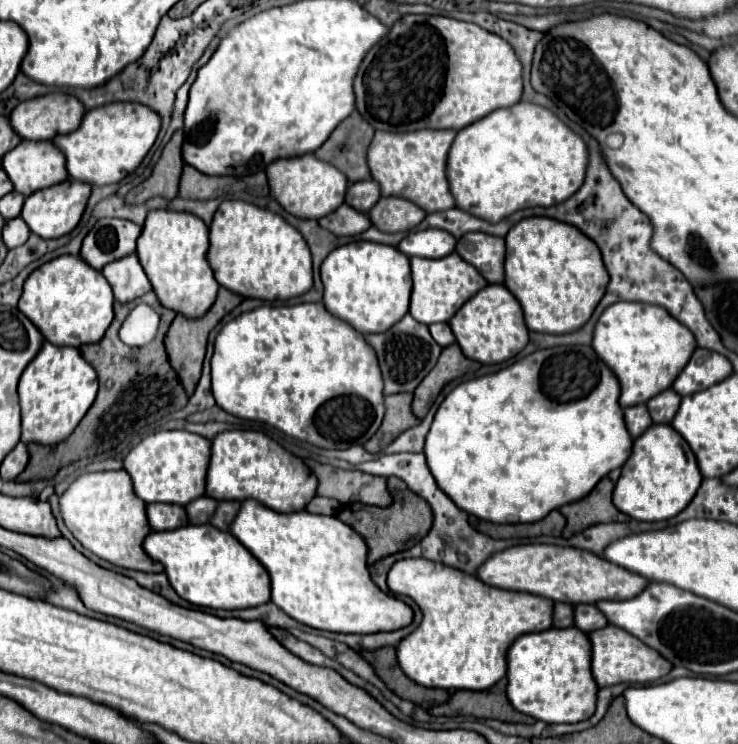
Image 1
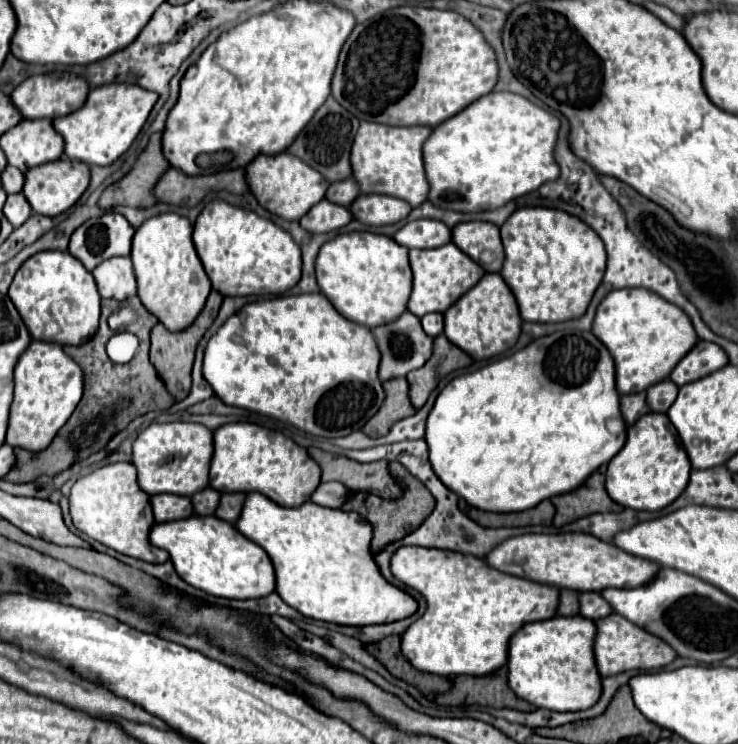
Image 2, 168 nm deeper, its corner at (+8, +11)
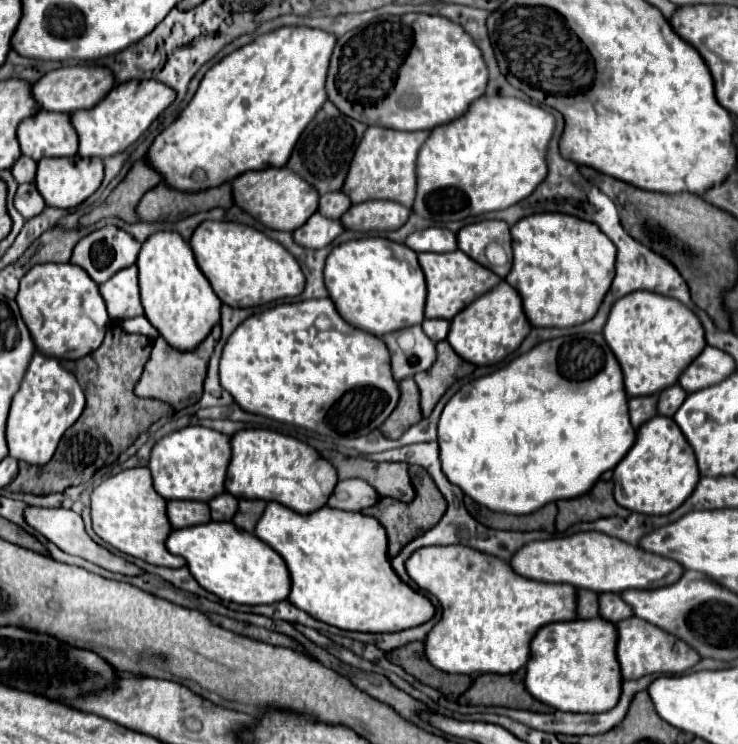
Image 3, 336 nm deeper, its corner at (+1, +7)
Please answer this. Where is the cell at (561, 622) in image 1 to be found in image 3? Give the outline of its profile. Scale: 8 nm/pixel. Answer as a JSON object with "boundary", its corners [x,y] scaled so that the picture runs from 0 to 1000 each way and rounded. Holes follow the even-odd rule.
{"boundary":[[[783,792],[783,829],[786,832],[813,829],[810,797],[799,797],[794,792]]]}

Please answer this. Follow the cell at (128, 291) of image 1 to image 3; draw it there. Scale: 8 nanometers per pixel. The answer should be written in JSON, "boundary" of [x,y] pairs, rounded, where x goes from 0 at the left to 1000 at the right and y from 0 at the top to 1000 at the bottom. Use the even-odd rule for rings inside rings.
{"boundary":[[[184,356],[160,364],[144,383],[136,383],[136,397],[146,413],[149,429],[195,423],[187,394],[187,362]]]}

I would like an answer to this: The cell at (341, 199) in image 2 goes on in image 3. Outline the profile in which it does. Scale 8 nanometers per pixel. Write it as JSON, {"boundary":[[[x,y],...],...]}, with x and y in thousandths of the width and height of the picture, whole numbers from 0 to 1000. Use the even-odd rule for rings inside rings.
{"boundary":[[[453,257],[431,267],[431,286],[436,286],[444,294],[461,294],[474,276],[474,267],[463,257]]]}

